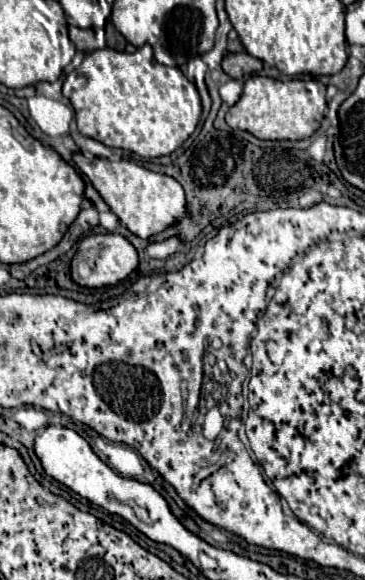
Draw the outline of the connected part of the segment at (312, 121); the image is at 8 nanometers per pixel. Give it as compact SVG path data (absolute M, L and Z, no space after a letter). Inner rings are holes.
M251 76L243 86L239 102L229 108L225 120L231 128L247 130L261 140L303 140L319 130L325 118L325 90L325 84L317 78L293 78L283 82L267 76Z

